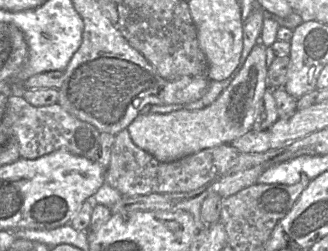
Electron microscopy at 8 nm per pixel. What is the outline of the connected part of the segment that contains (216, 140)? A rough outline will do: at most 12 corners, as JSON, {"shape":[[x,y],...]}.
{"shape":[[259,40],[207,107],[140,114],[132,141],[170,163],[251,130],[268,88]]}

